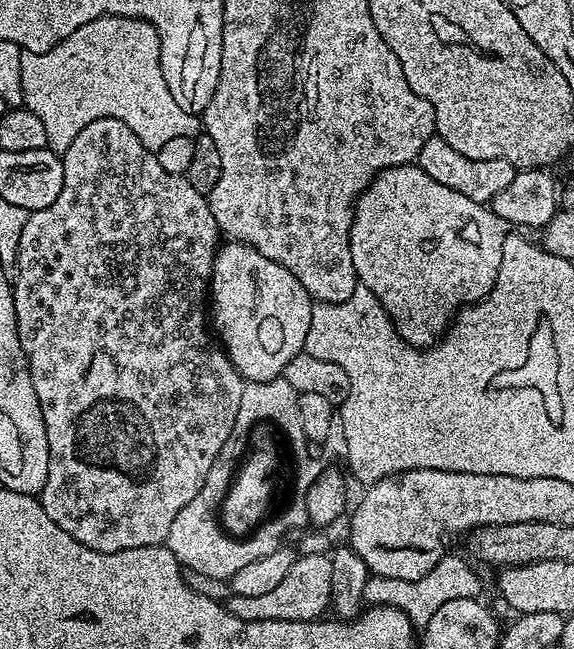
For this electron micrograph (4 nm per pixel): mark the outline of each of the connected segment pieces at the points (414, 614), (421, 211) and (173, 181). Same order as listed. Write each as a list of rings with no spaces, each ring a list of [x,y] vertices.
[[[445,554],[426,574],[417,580],[390,580],[387,582],[370,582],[364,591],[364,602],[368,606],[379,606],[385,604],[391,608],[402,610],[406,618],[412,623],[412,627],[422,630],[434,618],[435,612],[446,606],[446,602],[454,602],[454,598],[476,598],[481,594],[480,580],[476,577],[476,572],[464,560],[452,554]]]
[[[413,162],[382,170],[368,183],[368,189],[356,199],[356,206],[352,214],[352,229],[350,230],[350,258],[354,258],[357,281],[363,287],[369,288],[374,294],[374,298],[378,298],[378,302],[382,302],[392,323],[396,325],[396,333],[413,348],[423,348],[435,344],[445,335],[444,327],[447,324],[449,327],[457,310],[468,304],[475,304],[492,293],[492,288],[498,278],[498,270],[502,266],[502,242],[506,242],[509,235],[509,225],[505,224],[502,218],[498,218],[498,214],[494,214],[488,204],[474,202],[470,198],[458,194],[458,190],[450,190],[450,186],[442,186],[442,182],[434,182],[434,178],[430,178],[430,174],[426,174],[426,170],[422,170],[419,164]]]
[[[98,118],[90,122],[90,126],[70,142],[62,159],[62,194],[58,194],[46,210],[28,213],[28,221],[22,226],[22,238],[16,247],[16,276],[14,272],[12,286],[18,336],[28,359],[34,392],[42,406],[50,454],[46,486],[38,493],[38,499],[52,521],[58,522],[66,534],[90,550],[117,552],[163,545],[170,534],[170,526],[174,526],[174,518],[178,518],[178,510],[202,490],[206,474],[212,472],[222,446],[226,446],[226,438],[230,438],[230,430],[234,430],[234,418],[238,418],[238,406],[242,404],[242,390],[246,383],[227,352],[214,339],[205,312],[212,267],[222,244],[222,233],[208,205],[207,195],[194,190],[187,175],[179,176],[165,170],[155,151],[147,148],[138,134],[118,118]]]

